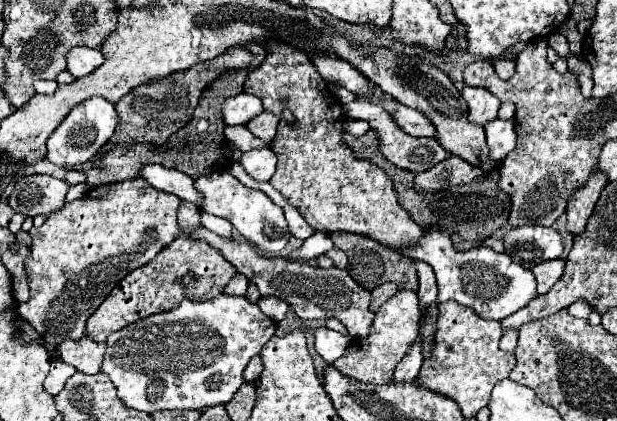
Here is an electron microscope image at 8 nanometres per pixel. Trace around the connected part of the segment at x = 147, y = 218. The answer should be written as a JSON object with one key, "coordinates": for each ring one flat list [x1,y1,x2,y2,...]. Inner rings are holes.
{"coordinates":[[142,177,94,187,80,199,66,203,60,211,52,213,42,227,32,227,32,247,26,261,26,273,30,283,30,299,18,307,18,313,28,321,46,345,58,345,64,339,78,341,84,335,88,317,100,307,112,287,124,279,132,269,148,263,160,249,164,249,178,233,174,209,180,207,180,199,172,193,154,189]]}

